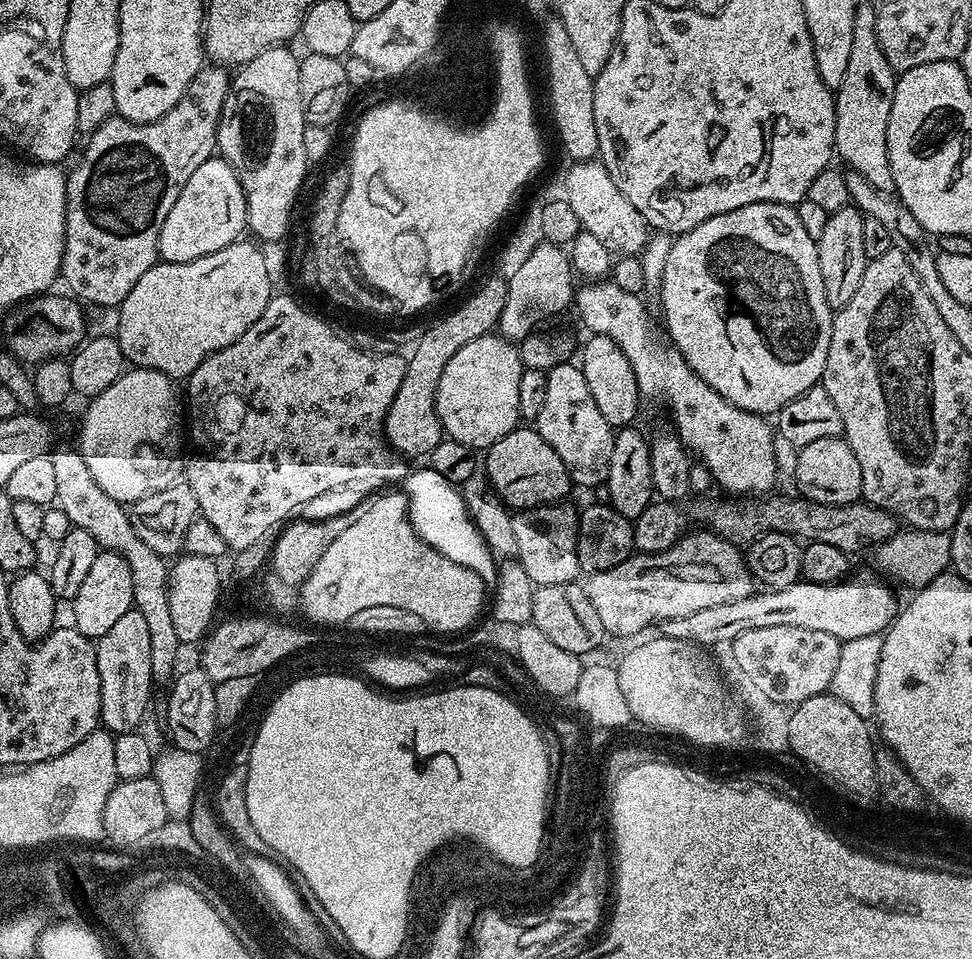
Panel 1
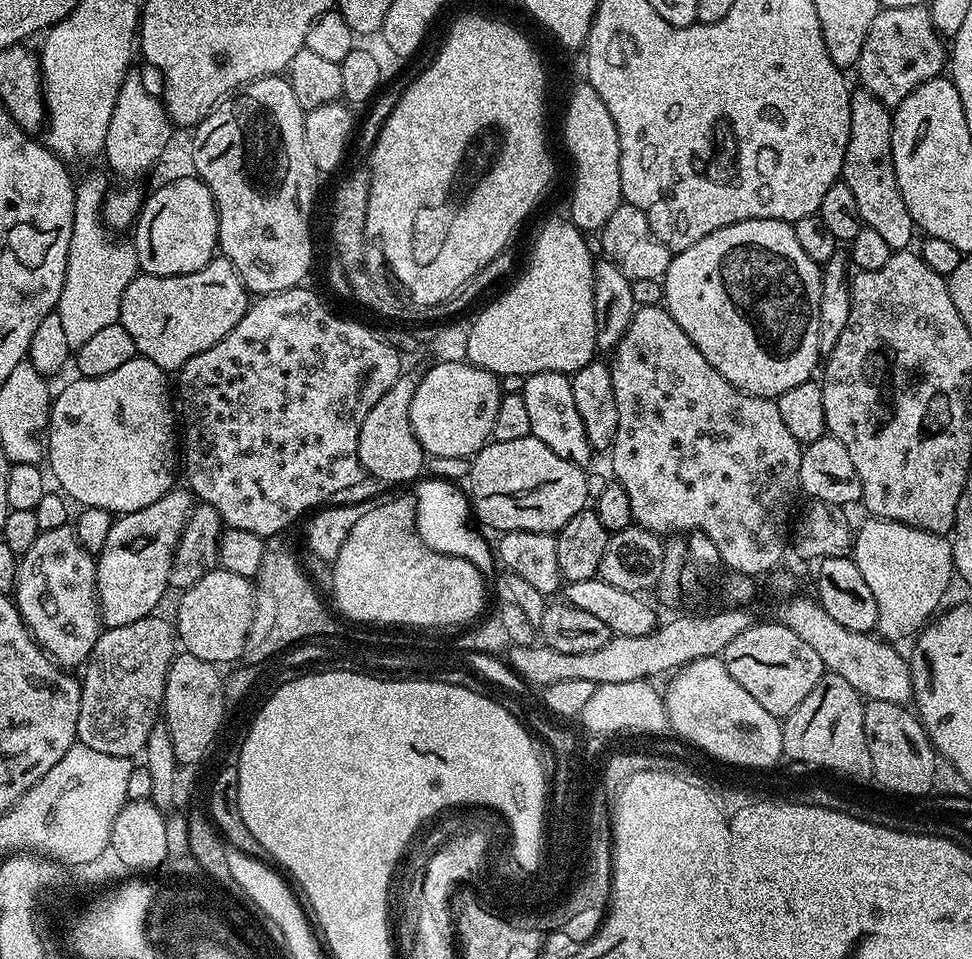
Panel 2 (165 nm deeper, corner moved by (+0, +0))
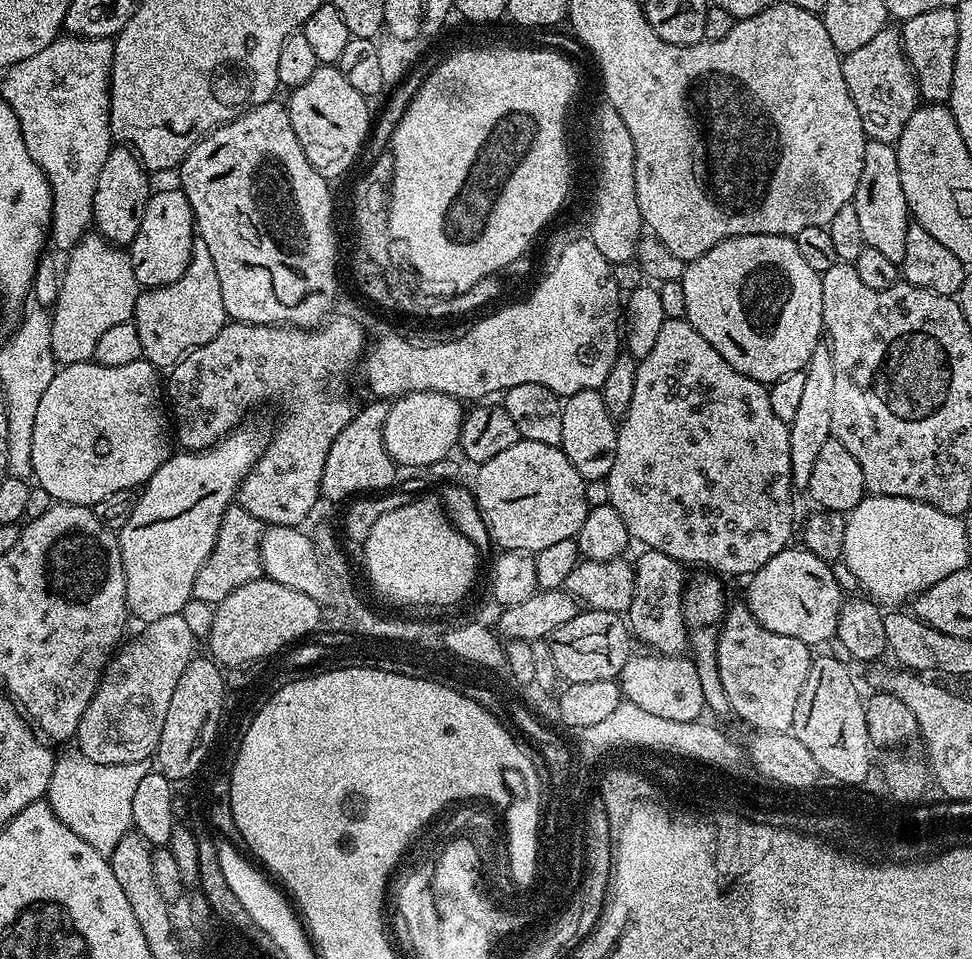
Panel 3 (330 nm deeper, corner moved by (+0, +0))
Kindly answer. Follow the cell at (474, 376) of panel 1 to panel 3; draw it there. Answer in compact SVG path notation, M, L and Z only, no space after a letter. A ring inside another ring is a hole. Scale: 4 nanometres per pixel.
M407 392L404 396L395 397L388 405L386 426L384 427L384 445L390 458L401 469L424 468L431 469L432 464L440 459L446 459L460 442L460 427L464 425L466 412L461 401L441 392Z

